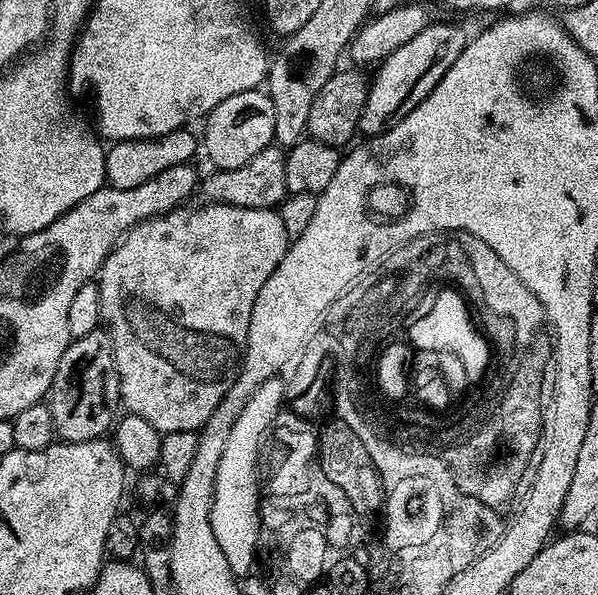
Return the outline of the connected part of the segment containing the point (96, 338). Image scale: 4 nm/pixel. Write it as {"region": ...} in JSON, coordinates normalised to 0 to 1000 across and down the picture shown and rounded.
{"region":[[[172,551],[159,553],[157,556],[151,558],[149,563],[125,568],[119,578],[114,580],[110,590],[105,592],[102,608],[97,610],[97,618],[90,627],[90,644],[85,645],[82,654],[77,679],[80,679],[85,687],[85,697],[90,703],[94,731],[100,741],[151,743],[157,739],[157,736],[174,734],[179,729],[177,724],[181,723],[182,726],[186,723],[194,701],[194,696],[191,697],[194,684],[197,687],[201,681],[201,634],[196,630],[194,605],[189,600],[189,580],[184,576],[179,555],[174,555]]]}

